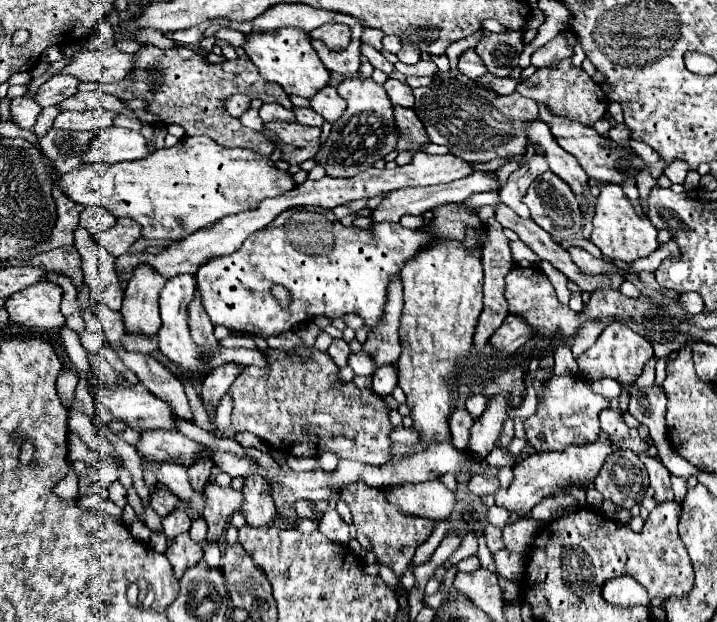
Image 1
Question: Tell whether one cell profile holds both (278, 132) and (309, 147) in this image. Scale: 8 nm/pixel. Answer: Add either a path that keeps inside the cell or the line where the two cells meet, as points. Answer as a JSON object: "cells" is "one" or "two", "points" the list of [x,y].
{"cells":"one","points":[[306,143]]}

